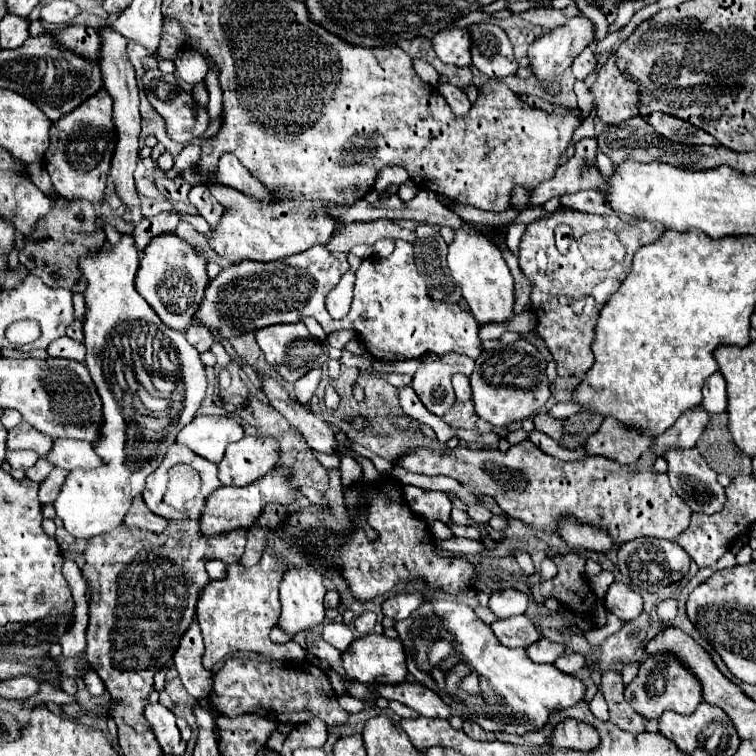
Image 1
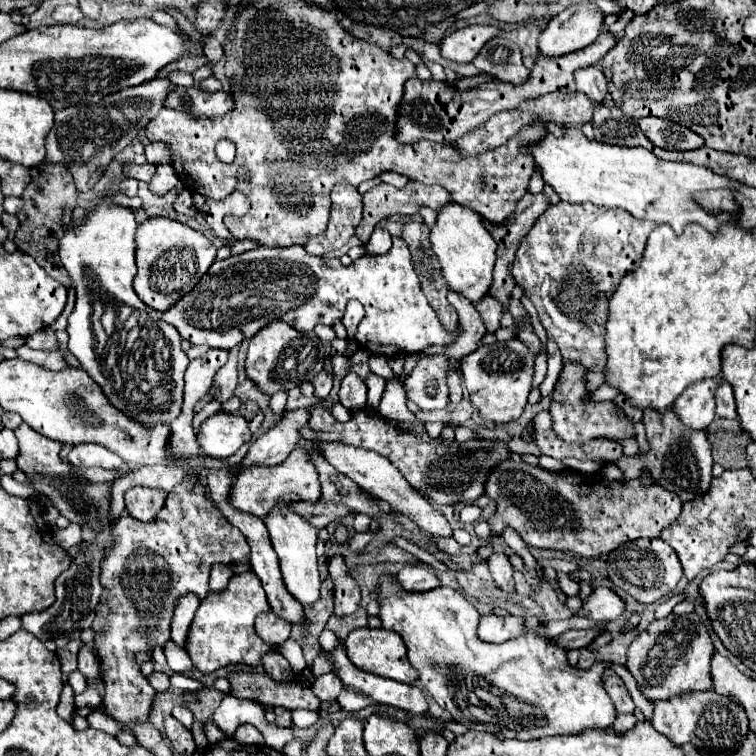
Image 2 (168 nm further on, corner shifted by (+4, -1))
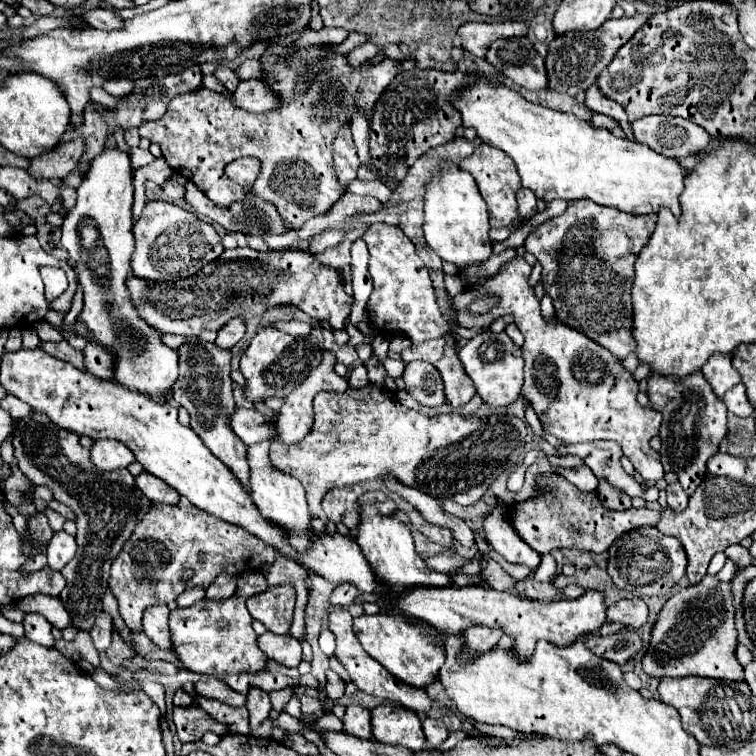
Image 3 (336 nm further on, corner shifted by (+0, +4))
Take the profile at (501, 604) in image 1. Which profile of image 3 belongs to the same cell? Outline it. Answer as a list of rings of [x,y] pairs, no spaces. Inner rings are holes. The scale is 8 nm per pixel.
[[[497,501],[489,507],[489,513],[483,517],[483,531],[487,541],[511,563],[523,563],[527,567],[537,567],[535,561],[541,561],[541,555],[531,549],[511,523],[511,503]]]

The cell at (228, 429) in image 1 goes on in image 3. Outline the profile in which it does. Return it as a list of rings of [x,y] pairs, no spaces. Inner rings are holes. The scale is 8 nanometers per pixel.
[[[239,407],[235,411],[235,417],[231,417],[231,429],[245,445],[253,445],[277,437],[277,429],[273,427],[273,423],[257,409]]]

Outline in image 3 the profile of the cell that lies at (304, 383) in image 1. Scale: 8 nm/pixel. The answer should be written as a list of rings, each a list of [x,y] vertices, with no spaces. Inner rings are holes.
[[[271,441],[249,445],[245,451],[247,461],[249,461],[249,487],[251,487],[253,503],[259,507],[263,517],[267,517],[269,521],[275,521],[287,529],[291,547],[307,549],[305,537],[307,537],[307,533],[311,533],[311,525],[309,525],[309,509],[305,503],[305,489],[299,479],[273,467],[273,463],[269,459],[269,443]]]

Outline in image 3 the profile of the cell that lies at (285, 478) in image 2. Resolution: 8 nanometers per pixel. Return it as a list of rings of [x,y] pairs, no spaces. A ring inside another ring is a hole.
[[[371,383],[361,389],[347,387],[343,393],[319,393],[313,403],[313,429],[291,445],[271,441],[271,461],[305,485],[316,533],[326,530],[321,499],[335,485],[343,487],[393,475],[399,483],[435,499],[473,505],[503,471],[517,465],[525,451],[527,423],[509,413],[491,413],[487,417],[447,413],[429,419],[403,407],[393,391]]]

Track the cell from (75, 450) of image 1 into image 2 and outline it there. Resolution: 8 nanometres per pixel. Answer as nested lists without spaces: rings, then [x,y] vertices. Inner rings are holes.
[[[97,444],[73,446],[67,458],[73,466],[101,466],[107,470],[119,468],[123,464],[123,460],[117,454],[111,454],[107,448],[97,446]]]

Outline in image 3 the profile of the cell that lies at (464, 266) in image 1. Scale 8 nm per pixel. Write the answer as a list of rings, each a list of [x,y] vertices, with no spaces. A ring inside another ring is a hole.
[[[443,161],[439,175],[431,177],[431,181],[425,187],[423,203],[425,203],[423,233],[425,233],[427,245],[441,259],[455,263],[459,269],[465,269],[467,265],[485,261],[491,255],[487,205],[469,171],[463,171],[455,163]]]

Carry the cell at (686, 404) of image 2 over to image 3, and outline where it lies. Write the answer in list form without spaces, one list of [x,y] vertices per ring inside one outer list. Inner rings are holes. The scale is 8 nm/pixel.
[[[715,353],[703,367],[703,375],[711,383],[717,397],[723,397],[727,389],[741,383],[739,371],[731,365],[731,353]]]

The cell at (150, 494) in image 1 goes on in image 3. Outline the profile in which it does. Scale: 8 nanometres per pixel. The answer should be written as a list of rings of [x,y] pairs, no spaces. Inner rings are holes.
[[[235,317],[231,321],[227,321],[219,331],[217,331],[217,345],[219,347],[235,347],[245,335],[245,319],[243,317]]]

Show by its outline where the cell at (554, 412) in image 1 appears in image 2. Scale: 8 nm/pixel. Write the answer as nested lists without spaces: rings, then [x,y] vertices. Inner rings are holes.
[[[602,385],[589,395],[589,399],[595,402],[611,401],[619,394],[619,390],[609,385]]]

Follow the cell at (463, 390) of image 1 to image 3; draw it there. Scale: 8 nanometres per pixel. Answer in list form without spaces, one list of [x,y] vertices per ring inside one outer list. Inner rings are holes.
[[[445,333],[443,339],[445,339],[445,353],[435,363],[435,367],[439,369],[443,385],[445,385],[445,401],[451,407],[463,407],[465,403],[469,403],[473,399],[475,385],[469,379],[469,375],[465,373],[459,357],[457,357],[455,337],[451,333]]]

